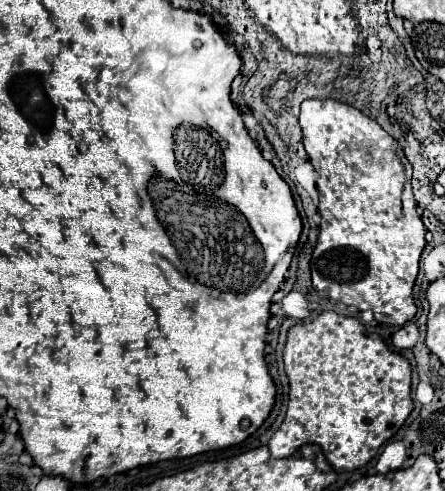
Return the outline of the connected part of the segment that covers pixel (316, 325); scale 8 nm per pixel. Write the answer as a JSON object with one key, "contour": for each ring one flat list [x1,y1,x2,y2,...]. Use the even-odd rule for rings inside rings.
{"contour":[[325,310,309,322,295,324,287,334,283,364,289,378,289,406,283,424,269,440,271,458,287,458,303,444,317,444,333,468,361,468,377,454,377,448,401,428,413,410,411,366,407,358,391,352,381,338,367,336,365,326,353,316]]}

